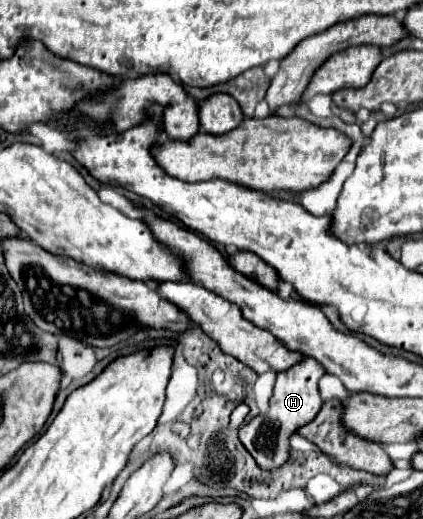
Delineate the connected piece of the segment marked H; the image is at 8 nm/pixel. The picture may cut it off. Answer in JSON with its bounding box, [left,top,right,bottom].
[239,357,323,471]

